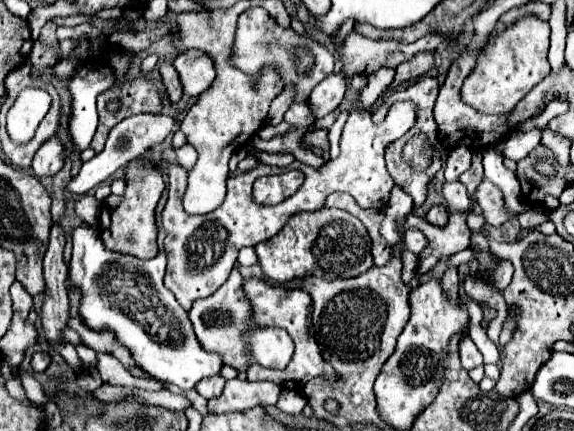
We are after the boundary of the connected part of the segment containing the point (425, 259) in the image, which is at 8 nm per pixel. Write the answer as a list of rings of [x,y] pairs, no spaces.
[[[467,213],[461,215],[451,215],[447,227],[433,227],[431,223],[427,223],[423,217],[417,215],[407,215],[401,231],[404,233],[409,227],[421,229],[427,239],[429,239],[429,247],[419,255],[419,277],[423,273],[427,273],[429,269],[433,269],[443,257],[451,257],[463,249],[469,247],[471,243],[471,231],[467,227]]]

